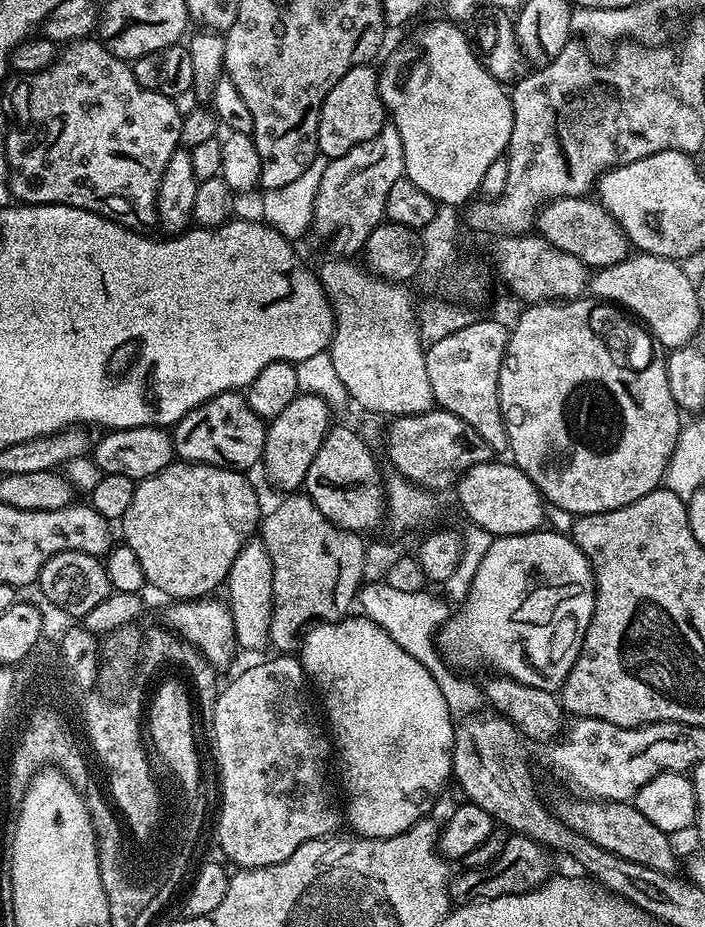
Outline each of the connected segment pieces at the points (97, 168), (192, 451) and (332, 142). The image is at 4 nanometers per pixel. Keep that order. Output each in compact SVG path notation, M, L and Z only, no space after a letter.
M99 39L78 40L75 44L67 45L63 52L61 58L59 55L51 67L17 79L20 81L17 82L16 89L12 92L12 112L16 115L16 121L13 119L10 124L6 156L8 158L8 185L13 197L25 204L74 206L118 222L124 228L152 230L152 227L157 227L160 219L156 203L158 202L158 188L162 182L162 170L166 170L166 162L170 162L170 154L174 151L174 144L171 144L166 137L160 136L160 116L156 113L157 93L150 89L143 89L135 81L129 61L119 60L114 54L110 54L110 50Z
M239 391L223 392L202 406L190 410L171 429L172 451L181 461L190 464L209 464L247 473L261 463L264 455L266 424L250 410L247 399Z
M363 64L346 74L326 94L326 102L322 102L320 121L318 122L318 134L316 135L316 146L319 155L325 158L341 156L354 146L374 138L384 129L386 123L386 109L380 97L380 78L375 67Z

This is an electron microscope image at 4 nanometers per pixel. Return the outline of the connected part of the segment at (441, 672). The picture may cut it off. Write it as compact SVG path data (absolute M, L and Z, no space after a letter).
M387 582L365 583L358 593L358 608L369 620L386 630L386 634L390 634L390 638L394 638L394 642L398 642L398 646L406 650L406 654L418 658L418 662L422 662L422 666L430 670L430 674L438 682L438 690L442 690L442 698L446 698L446 706L453 718L463 718L485 707L484 694L478 684L459 676L454 669L447 668L440 657L440 648L436 645L436 631L443 624L445 627L450 620L450 604L443 595L435 596L432 590L406 594L402 590L394 590L394 586Z

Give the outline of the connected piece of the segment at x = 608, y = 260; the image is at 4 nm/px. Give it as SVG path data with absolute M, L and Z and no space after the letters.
M565 196L545 203L539 209L534 222L537 233L548 244L561 250L562 253L574 256L589 269L595 270L616 265L629 255L630 244L627 236L599 201L588 199L592 198Z

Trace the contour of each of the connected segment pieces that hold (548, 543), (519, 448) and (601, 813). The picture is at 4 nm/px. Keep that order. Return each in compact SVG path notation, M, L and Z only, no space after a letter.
M537 530L526 534L518 534L517 536L497 536L493 539L490 550L486 550L486 558L482 558L482 562L478 566L478 574L474 574L474 582L468 591L468 599L459 605L457 612L460 613L457 616L455 613L451 617L450 628L453 628L470 647L477 648L486 659L497 664L500 667L497 669L501 673L513 676L514 679L526 686L534 686L538 690L559 693L560 689L564 687L574 662L580 657L581 650L584 649L586 630L590 626L594 606L596 605L596 576L592 573L592 563L584 557L584 551L579 548L575 540L569 538L565 533L564 537L560 532L544 531Z
M577 298L563 302L536 302L525 308L528 309L517 318L516 325L511 325L508 344L504 348L502 366L498 374L498 398L508 435L511 463L521 468L531 478L536 489L551 507L553 504L564 512L573 512L573 517L576 518L593 516L595 512L618 510L630 502L638 502L638 498L661 487L664 471L668 469L668 459L672 457L672 451L680 437L682 409L674 402L674 394L670 394L670 384L666 382L663 359L648 360L645 364L640 360L628 360L628 352L644 352L648 347L653 347L654 341L651 335L639 323L631 319L624 320L625 313L617 305L597 302L592 298Z
M576 798L564 809L559 809L558 815L570 830L582 834L582 838L590 838L594 846L602 846L602 850L610 850L630 862L638 862L642 866L650 866L650 870L658 870L667 876L677 871L678 853L673 850L668 841L668 833L658 830L646 814L636 809L635 803L618 800L593 800L591 798Z

